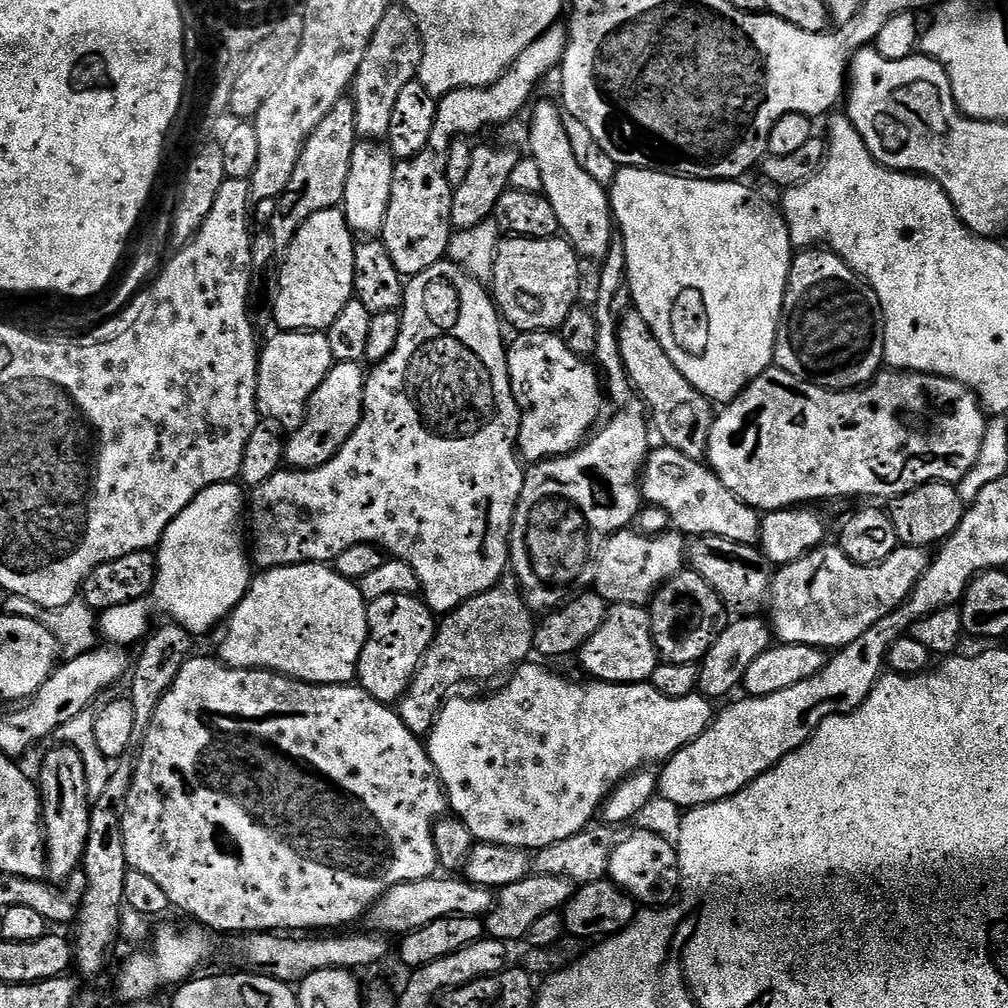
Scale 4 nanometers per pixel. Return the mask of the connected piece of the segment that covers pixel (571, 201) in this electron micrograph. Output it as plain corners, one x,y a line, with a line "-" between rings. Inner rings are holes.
544,100
531,109
532,121
528,124
527,151
538,162
542,173
542,195
554,206
558,226
563,239
567,240
577,256
585,261
603,261
610,250
614,235
614,217
610,192
591,176
585,165
580,164
570,146
570,137
566,132
566,116
559,103
551,104
-
537,107
537,108
536,108
-
536,108
536,109
535,109
-
588,259
588,260
587,260

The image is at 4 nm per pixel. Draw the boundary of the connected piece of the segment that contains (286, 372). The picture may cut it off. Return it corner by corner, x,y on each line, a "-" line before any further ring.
280,330
275,334
277,336
270,337
268,345
265,343
260,350
256,408
265,421
273,420
268,422
281,424
287,430
295,430
304,420
314,390
322,386
322,378
326,378
334,361
330,354
330,342
323,331

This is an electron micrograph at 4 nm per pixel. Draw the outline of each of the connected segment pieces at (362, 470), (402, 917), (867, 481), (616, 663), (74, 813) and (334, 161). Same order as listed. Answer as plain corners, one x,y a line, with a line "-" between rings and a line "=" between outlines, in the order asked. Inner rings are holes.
439,260
434,266
430,266
430,270
422,270
422,274
411,277
404,289
398,343
381,364
375,365
367,373
364,381
364,413
354,434
346,438
342,450
338,450
338,454
334,454
334,458
330,458
330,462
322,466
281,470
251,489
246,512
249,517
252,515
250,556
255,567
267,570
285,568
291,564
328,564
336,561
342,550
350,550
352,544
375,544
389,557
406,562
406,566
414,570
420,583
422,599
434,614
453,612
458,606
462,606
462,602
490,590
499,580
503,580
510,568
508,540
512,536
512,519
516,503
522,494
525,469
520,468
521,461
518,459
520,411
512,397
508,350
506,339
500,333
500,324
502,325
502,317
489,289
481,281
463,272
451,260
=
429,878
418,882
406,882
385,892
371,909
370,917
372,916
373,924
371,927
377,933
403,938
409,932
418,930
430,922
438,922
438,918
450,918
451,916
479,916
484,918
492,911
494,907
493,889
471,884
463,878
440,879
=
775,366
765,370
754,382
750,382
733,400
727,401
719,409
718,415
713,419
708,443
706,463
715,472
716,477
742,502
761,513
777,512
780,508
804,506
807,500
840,500
843,496
885,496
891,498
901,496
910,490
918,490
918,486
926,486
930,482
959,485
966,474
978,462
982,450
984,435
988,430
988,420
985,409
982,407
975,392
945,376
931,376
925,372
902,372
899,370
884,370
876,379
865,384
862,388
847,390
833,390
819,388
805,380
794,378
794,374
786,374
786,370
=
614,604
598,634
579,650
580,664
591,679
605,684
642,684
651,681
658,663
656,639
652,637
651,615
639,604
=
70,745
53,746
44,756
40,764
38,787
40,790
40,806
44,809
44,851
46,853
46,876
53,885
60,886
72,871
81,867
86,850
86,838
90,834
90,814
92,805
87,800
86,769
83,755
=
345,98
339,100
330,114
322,118
322,122
318,122
314,134
310,134
310,138
302,146
302,154
294,166
294,174
290,174
286,190
275,201
276,209
268,220
268,229
255,241
254,256
257,261
283,262
298,229
314,214
337,207
343,201
346,178
350,174
350,158
354,154
356,143
358,137
354,102
351,98

